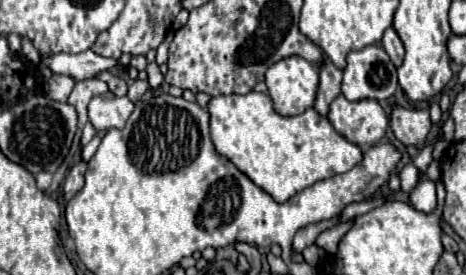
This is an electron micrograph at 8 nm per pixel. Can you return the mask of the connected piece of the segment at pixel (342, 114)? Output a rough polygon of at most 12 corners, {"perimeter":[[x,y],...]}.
{"perimeter":[[376,100],[330,104],[336,132],[360,148],[374,146],[388,128]]}

